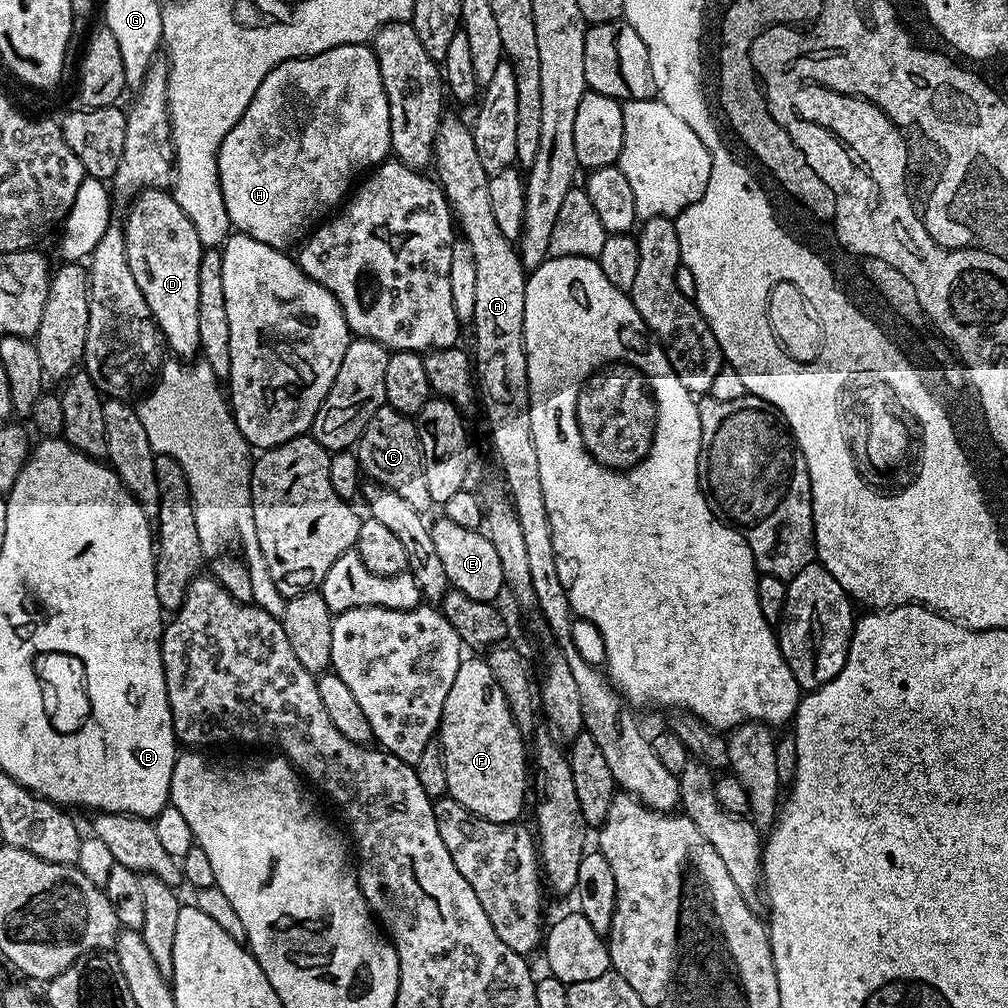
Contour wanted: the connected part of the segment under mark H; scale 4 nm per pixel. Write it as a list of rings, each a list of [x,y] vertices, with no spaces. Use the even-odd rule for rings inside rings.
[[[343,44],[334,46],[322,54],[287,60],[274,66],[274,70],[270,70],[270,74],[262,78],[262,86],[258,86],[250,106],[246,106],[242,118],[238,118],[238,122],[232,127],[230,134],[226,134],[222,146],[216,152],[222,198],[226,202],[226,214],[230,214],[230,222],[237,233],[254,238],[258,242],[266,242],[266,246],[271,248],[291,249],[291,244],[299,245],[325,217],[335,213],[353,191],[358,178],[389,159],[391,150],[390,106],[386,102],[386,90],[382,86],[382,74],[378,70],[376,56],[368,44]]]

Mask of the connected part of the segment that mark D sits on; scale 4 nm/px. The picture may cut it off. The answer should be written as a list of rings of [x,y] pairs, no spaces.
[[[163,188],[143,189],[127,208],[128,217],[122,220],[122,227],[130,274],[134,274],[134,282],[138,282],[138,290],[142,290],[152,317],[164,335],[167,351],[171,355],[173,352],[176,358],[195,357],[200,350],[198,264],[204,253],[198,234],[190,218],[182,214],[175,195]]]

